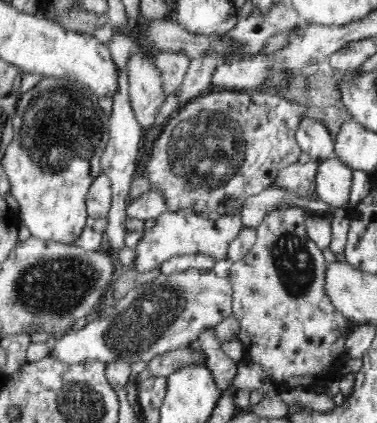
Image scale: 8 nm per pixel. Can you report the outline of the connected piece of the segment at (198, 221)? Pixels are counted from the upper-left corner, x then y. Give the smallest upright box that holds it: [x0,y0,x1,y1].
[133,207,244,273]

